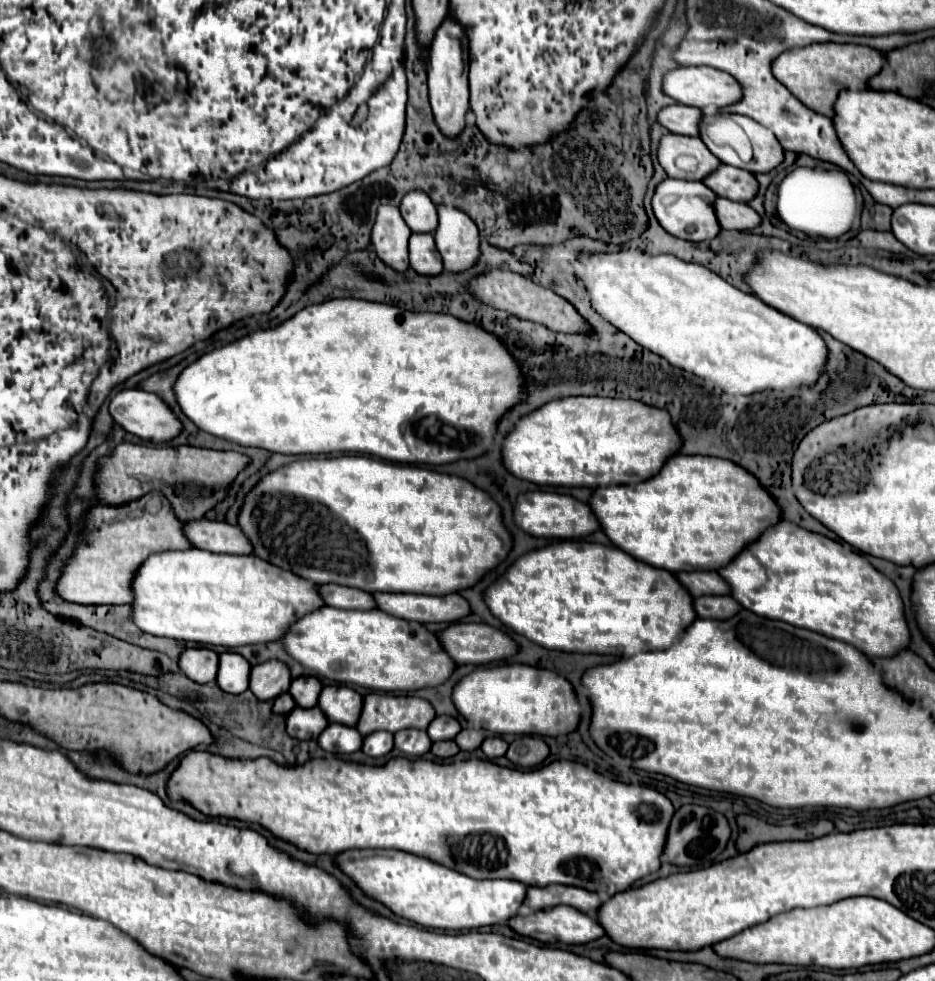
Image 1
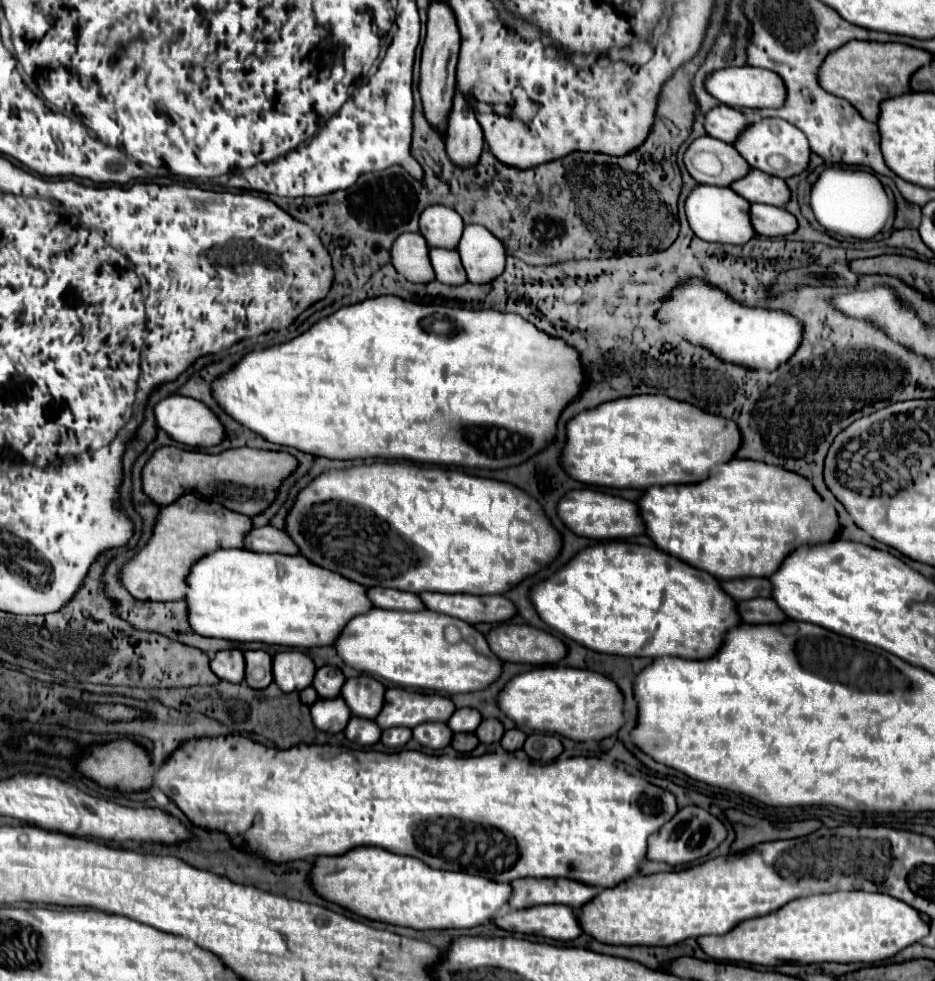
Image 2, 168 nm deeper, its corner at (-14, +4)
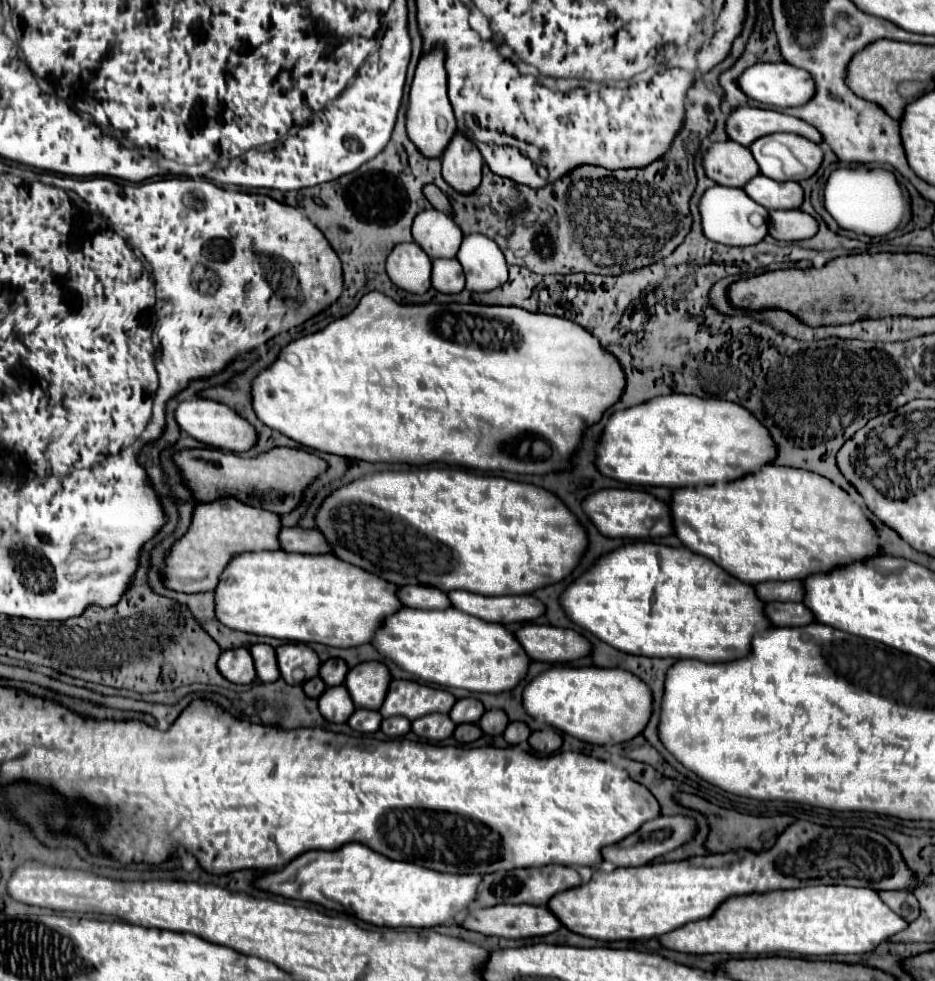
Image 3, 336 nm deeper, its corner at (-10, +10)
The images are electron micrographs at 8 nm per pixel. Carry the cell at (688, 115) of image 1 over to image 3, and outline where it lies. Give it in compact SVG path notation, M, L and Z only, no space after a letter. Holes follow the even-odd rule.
M750 106L736 108L730 114L726 122L726 132L730 140L742 146L748 146L756 138L776 134L776 132L792 132L798 136L806 136L808 140L816 144L822 144L822 134L812 124L796 116L776 112L776 110L760 110L760 108L750 108Z

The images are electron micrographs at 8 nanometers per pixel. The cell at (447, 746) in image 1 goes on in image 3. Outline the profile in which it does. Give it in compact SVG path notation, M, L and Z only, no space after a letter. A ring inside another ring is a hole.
M460 724L456 726L456 732L454 732L454 738L462 744L468 744L468 742L474 742L482 736L482 730L478 724Z

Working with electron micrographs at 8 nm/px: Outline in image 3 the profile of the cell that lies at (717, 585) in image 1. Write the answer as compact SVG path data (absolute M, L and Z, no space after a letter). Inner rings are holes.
M800 580L788 582L762 582L756 586L758 598L764 602L802 602L804 584Z

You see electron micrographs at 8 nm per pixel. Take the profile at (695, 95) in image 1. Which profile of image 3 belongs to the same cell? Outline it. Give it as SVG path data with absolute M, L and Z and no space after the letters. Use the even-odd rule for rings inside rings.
M776 62L776 64L754 64L752 68L748 68L740 80L738 80L742 92L748 98L754 98L758 102L764 102L768 106L778 106L778 108L792 108L792 106L802 106L806 102L810 102L816 94L816 84L812 80L812 74L796 68L792 64L786 62Z

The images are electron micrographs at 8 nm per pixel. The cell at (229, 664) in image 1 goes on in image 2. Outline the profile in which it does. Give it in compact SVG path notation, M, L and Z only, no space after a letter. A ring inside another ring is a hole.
M248 650L244 652L246 660L246 676L244 682L250 688L264 688L272 682L272 658L264 650Z

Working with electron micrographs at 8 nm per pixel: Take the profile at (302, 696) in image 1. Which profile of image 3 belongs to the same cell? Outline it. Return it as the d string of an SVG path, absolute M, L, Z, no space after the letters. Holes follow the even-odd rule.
M330 658L320 668L320 678L328 686L340 686L348 674L348 664L342 658Z

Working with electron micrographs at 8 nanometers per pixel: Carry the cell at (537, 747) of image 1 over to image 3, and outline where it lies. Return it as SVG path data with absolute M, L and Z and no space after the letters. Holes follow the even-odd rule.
M544 728L544 730L532 732L528 742L536 752L550 754L550 752L556 752L562 746L562 736L554 728Z

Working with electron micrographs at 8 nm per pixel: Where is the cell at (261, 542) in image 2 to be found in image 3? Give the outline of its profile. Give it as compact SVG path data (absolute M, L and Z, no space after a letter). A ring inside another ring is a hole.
M282 528L280 544L286 552L300 552L300 554L332 554L332 546L318 530L304 530L304 528Z

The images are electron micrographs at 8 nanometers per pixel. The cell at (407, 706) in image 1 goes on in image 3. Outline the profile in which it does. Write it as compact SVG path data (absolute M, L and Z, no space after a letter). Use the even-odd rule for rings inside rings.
M392 680L388 696L380 708L380 714L384 718L400 714L406 716L408 720L416 720L432 712L448 714L454 702L456 698L448 690L422 686L412 680Z

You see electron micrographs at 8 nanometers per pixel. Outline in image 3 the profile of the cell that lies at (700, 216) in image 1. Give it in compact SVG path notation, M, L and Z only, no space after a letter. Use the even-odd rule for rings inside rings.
M714 186L706 190L700 200L700 214L704 236L726 246L754 246L768 234L768 210L746 196L742 188Z

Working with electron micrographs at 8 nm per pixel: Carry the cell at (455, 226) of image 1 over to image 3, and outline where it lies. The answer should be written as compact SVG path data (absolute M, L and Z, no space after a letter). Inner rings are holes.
M464 236L456 258L464 268L466 288L470 292L490 292L508 280L508 264L504 254L498 244L486 236Z

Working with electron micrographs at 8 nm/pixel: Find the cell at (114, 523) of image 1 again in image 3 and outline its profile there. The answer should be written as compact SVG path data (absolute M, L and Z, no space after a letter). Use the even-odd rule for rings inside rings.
M236 498L216 500L212 504L198 504L188 534L174 544L166 560L166 584L176 592L188 594L214 590L220 582L220 574L234 554L280 550L280 530L282 522L278 514L242 504Z

